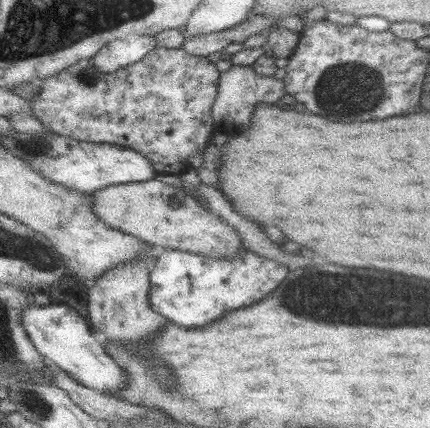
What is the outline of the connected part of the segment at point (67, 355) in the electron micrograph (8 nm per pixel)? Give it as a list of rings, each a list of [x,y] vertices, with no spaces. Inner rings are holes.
[[[35,300],[22,312],[22,325],[37,350],[81,384],[107,394],[113,394],[126,385],[126,370],[108,351],[107,334],[91,328],[91,322],[87,322],[75,308],[67,304],[41,304]]]

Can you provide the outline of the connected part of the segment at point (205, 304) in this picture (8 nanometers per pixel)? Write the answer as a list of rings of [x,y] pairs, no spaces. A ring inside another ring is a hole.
[[[161,249],[158,261],[150,266],[152,307],[171,322],[187,328],[201,328],[205,324],[221,318],[225,313],[248,307],[271,296],[276,288],[286,280],[289,267],[272,258],[264,257],[255,251],[245,249],[234,257],[218,259],[211,255],[197,254],[179,249]]]

